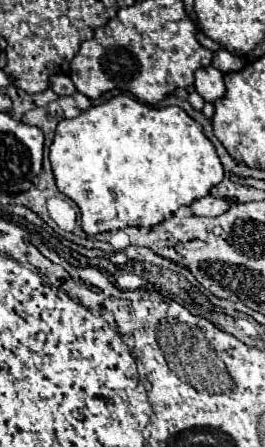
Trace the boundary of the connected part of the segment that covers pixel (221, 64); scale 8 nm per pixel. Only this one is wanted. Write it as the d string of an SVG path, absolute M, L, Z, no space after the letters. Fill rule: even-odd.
M217 50L213 66L217 70L221 70L221 72L237 72L237 70L241 70L245 66L245 62L243 62L243 58L239 58L239 56L235 56L235 54L227 52L227 50Z

